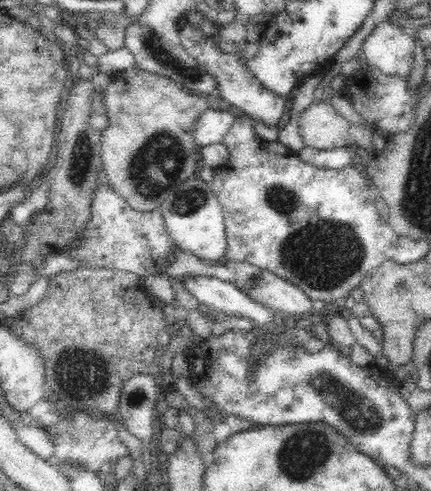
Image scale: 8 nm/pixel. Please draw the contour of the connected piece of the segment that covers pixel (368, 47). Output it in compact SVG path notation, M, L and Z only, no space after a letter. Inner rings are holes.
M380 24L364 41L362 47L367 63L384 75L408 77L414 69L415 41L410 33L393 24Z

